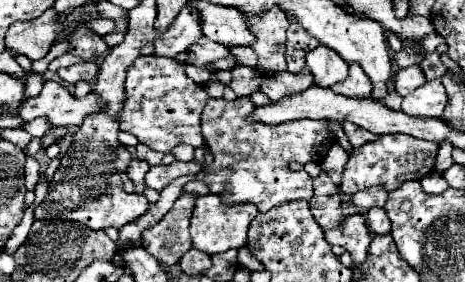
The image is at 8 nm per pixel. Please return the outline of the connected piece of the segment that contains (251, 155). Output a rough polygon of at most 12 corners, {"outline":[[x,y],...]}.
{"outline":[[249,98],[207,100],[201,129],[213,164],[161,190],[119,230],[143,242],[191,180],[259,212],[311,198],[327,120],[249,124]]}

